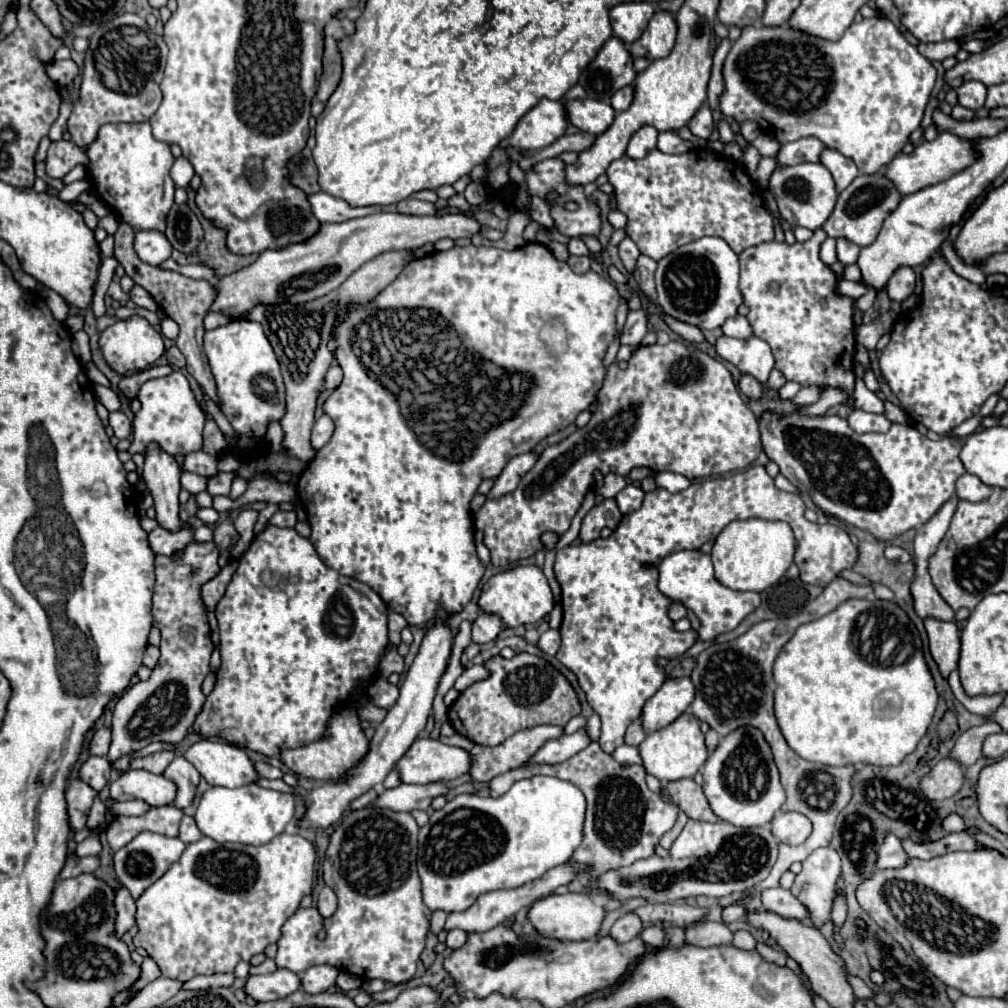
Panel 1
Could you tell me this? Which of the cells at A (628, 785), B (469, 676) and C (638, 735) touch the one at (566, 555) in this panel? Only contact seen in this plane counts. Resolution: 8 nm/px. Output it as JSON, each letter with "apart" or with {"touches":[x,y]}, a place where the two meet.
{"A":{"touches":[603,749]},"B":"apart","C":{"touches":[626,729]}}

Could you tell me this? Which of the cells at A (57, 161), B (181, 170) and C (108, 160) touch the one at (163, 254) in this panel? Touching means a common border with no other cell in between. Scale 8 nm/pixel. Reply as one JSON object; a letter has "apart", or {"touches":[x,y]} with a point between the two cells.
{"A":"apart","B":"apart","C":{"touches":[149,229]}}

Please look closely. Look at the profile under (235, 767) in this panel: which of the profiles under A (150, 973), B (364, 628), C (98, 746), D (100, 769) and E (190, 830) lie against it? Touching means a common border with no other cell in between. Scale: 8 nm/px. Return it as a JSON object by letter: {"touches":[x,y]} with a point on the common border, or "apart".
{"A":"apart","B":{"touches":[238,746]},"C":"apart","D":"apart","E":"apart"}

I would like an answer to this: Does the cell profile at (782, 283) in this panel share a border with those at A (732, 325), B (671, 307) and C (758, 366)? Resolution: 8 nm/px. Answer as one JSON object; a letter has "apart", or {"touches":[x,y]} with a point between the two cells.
{"A":{"touches":[750,324]},"B":{"touches":[739,279]},"C":{"touches":[769,347]}}

